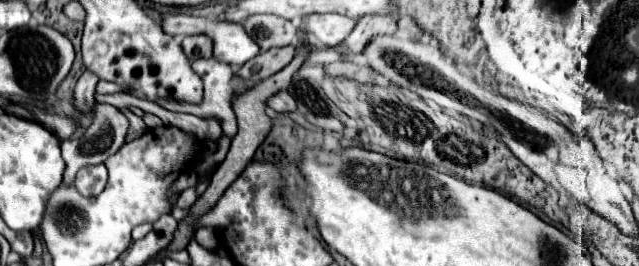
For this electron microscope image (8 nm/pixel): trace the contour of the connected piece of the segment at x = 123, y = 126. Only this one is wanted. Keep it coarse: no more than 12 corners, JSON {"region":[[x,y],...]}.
{"region":[[97,104],[83,136],[61,144],[63,184],[125,144],[121,110]]}

